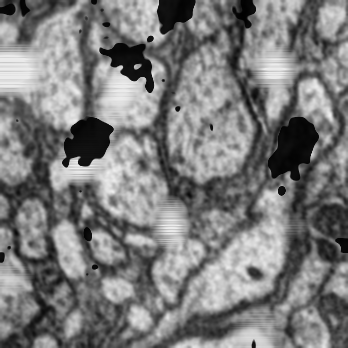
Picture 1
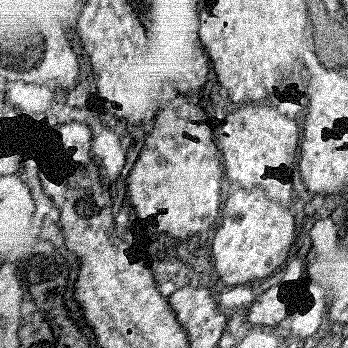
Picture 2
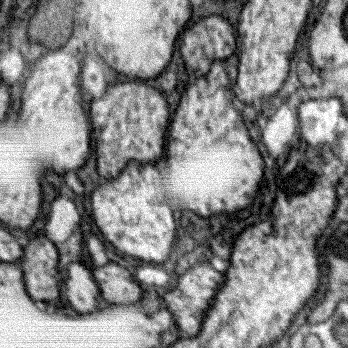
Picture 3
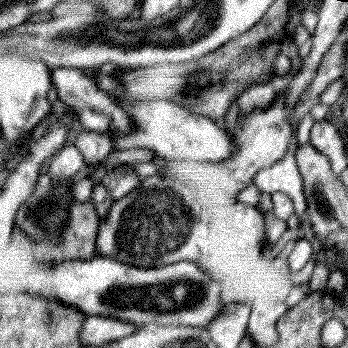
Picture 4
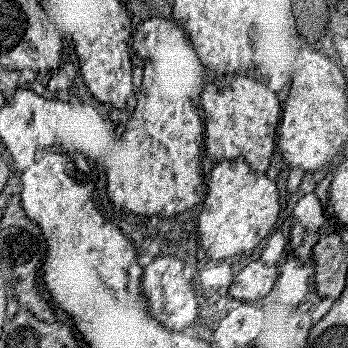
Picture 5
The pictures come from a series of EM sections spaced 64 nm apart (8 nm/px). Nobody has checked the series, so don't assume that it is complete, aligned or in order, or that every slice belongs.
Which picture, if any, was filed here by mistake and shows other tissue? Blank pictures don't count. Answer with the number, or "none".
4

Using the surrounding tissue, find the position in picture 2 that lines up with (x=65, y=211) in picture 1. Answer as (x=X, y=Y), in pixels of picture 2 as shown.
(x=317, y=272)

